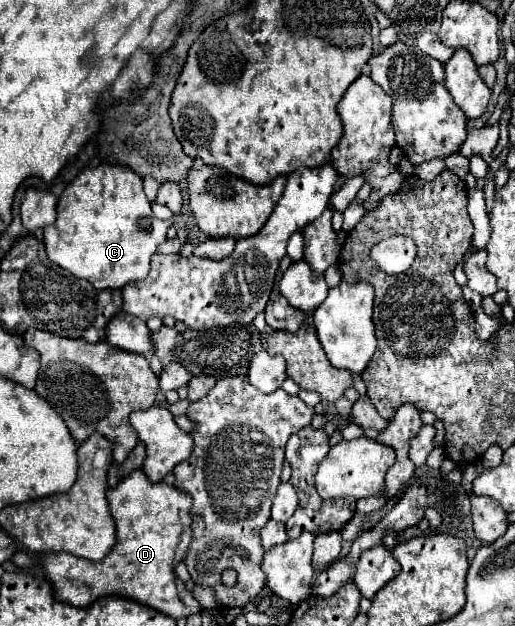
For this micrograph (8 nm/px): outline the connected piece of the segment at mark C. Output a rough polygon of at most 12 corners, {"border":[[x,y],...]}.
{"border":[[125,165],[85,167],[43,229],[95,289],[149,273],[171,221]]}

